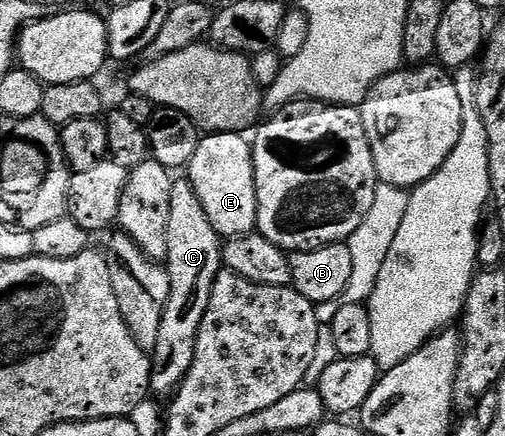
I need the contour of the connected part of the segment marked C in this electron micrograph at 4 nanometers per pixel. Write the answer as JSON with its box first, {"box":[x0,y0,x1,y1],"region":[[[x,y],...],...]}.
{"box":[150,179,224,397],"region":[[[175,179],[172,186],[172,211],[168,214],[168,254],[164,261],[164,267],[170,276],[170,297],[164,310],[164,322],[160,322],[160,338],[152,353],[153,368],[150,373],[150,391],[155,397],[173,397],[194,362],[196,338],[204,322],[208,302],[212,298],[212,286],[224,270],[222,246],[223,241],[216,230],[212,230],[212,222],[208,222],[208,214],[204,214],[204,206],[200,206],[200,198],[189,179]]]}

